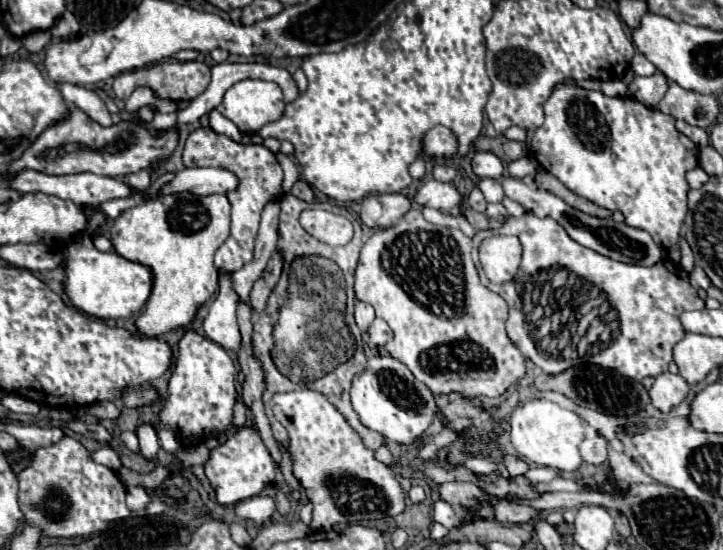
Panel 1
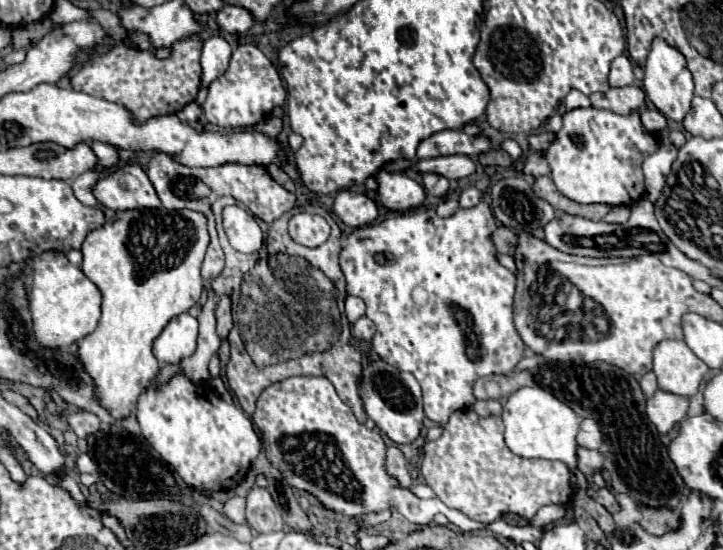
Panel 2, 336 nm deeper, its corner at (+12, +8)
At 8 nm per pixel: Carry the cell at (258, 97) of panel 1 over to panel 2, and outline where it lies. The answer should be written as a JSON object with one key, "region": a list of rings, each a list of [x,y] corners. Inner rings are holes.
{"region":[[[242,44],[232,52],[228,70],[210,84],[206,102],[202,106],[204,118],[216,126],[252,126],[266,118],[274,106],[282,106],[286,100],[286,90],[282,80],[272,66],[272,62],[254,46]]]}

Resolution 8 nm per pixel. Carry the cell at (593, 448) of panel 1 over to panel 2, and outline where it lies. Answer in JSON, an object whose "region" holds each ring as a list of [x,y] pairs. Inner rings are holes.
{"region":[[[582,420],[580,424],[580,432],[576,436],[578,446],[588,448],[588,450],[598,450],[602,446],[602,432],[598,428],[598,424],[594,420]]]}

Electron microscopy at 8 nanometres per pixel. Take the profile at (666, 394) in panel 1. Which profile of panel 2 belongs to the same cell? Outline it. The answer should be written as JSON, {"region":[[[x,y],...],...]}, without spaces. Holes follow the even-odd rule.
{"region":[[[656,390],[654,396],[646,400],[648,420],[662,434],[670,432],[678,422],[682,422],[686,416],[686,410],[688,410],[688,398],[672,394],[672,392]]]}

